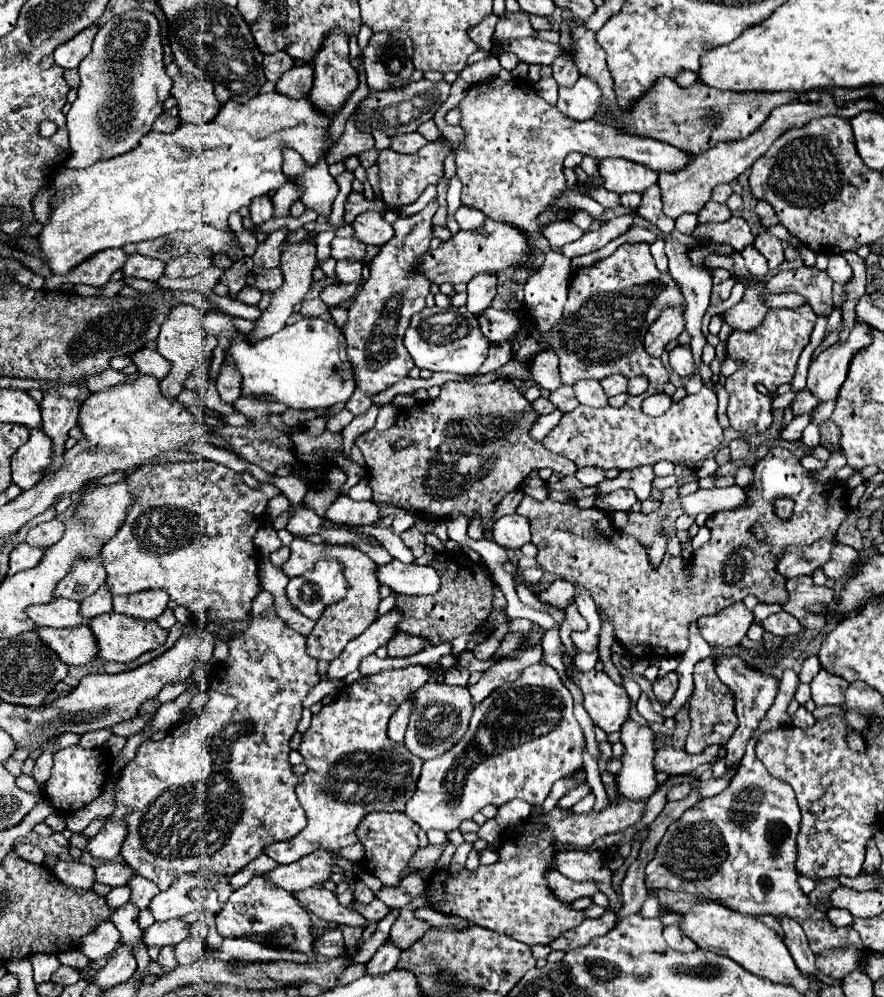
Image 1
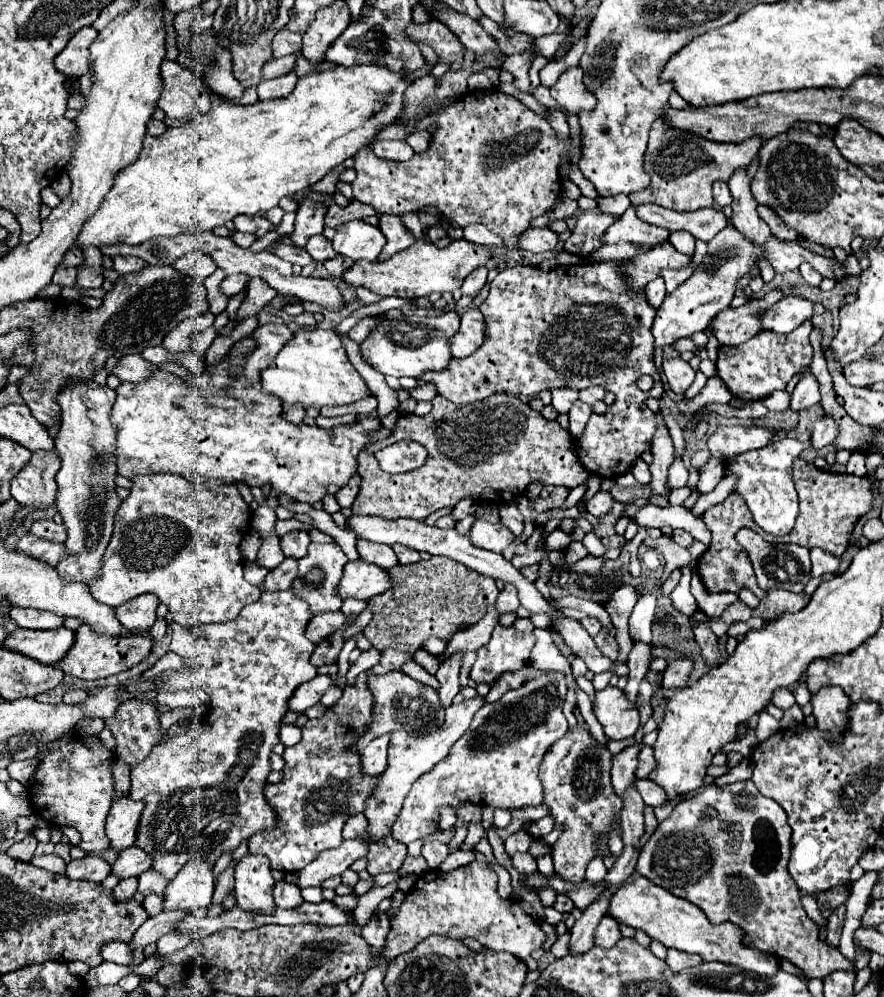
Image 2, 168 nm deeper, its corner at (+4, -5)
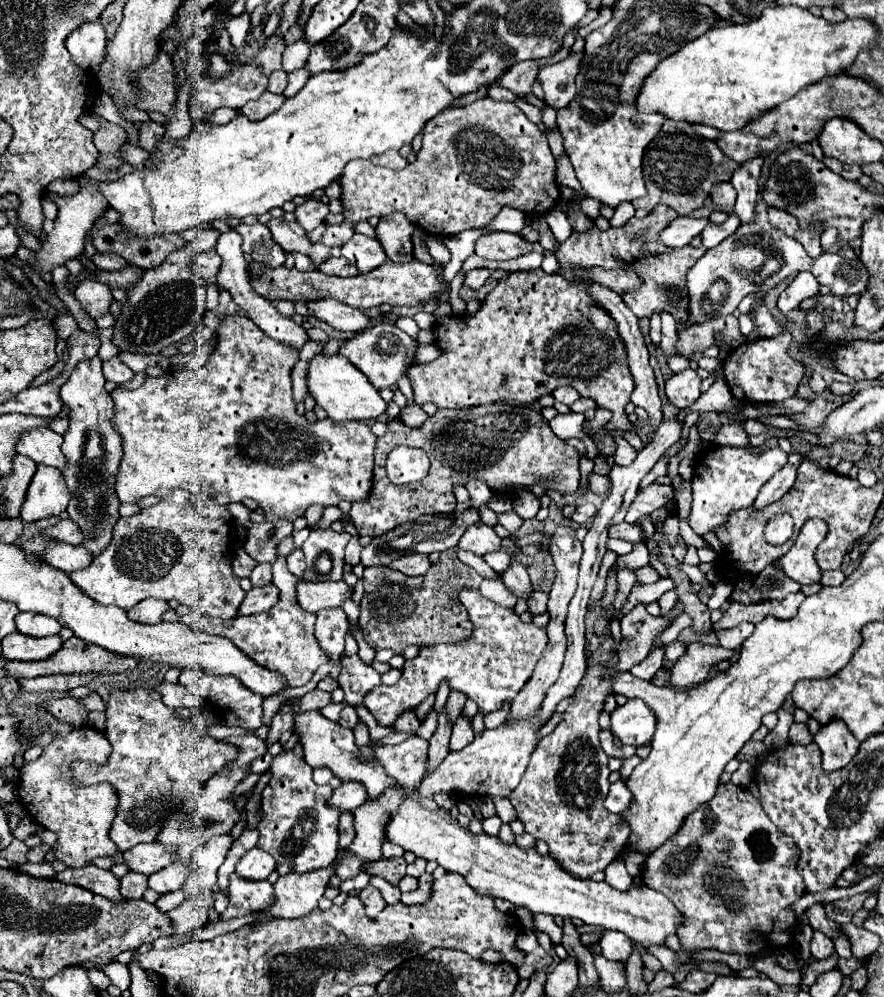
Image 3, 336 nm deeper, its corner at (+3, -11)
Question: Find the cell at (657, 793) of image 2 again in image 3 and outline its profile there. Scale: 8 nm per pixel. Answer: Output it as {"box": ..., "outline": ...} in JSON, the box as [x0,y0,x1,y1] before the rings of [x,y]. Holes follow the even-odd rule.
{"box":[605,780,633,814],"outline":[[[619,780],[619,782],[611,784],[609,796],[605,798],[605,808],[607,808],[609,812],[619,812],[619,814],[621,814],[621,812],[629,810],[631,804],[633,804],[633,796],[631,796],[629,788],[625,786],[625,782]]]}

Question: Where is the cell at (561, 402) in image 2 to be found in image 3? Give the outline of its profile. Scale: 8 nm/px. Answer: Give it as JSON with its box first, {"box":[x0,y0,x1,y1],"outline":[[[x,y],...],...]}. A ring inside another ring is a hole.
{"box":[553,388,579,406],"outline":[[[557,388],[553,392],[553,398],[555,398],[555,402],[561,402],[565,406],[571,406],[579,398],[579,394],[577,394],[575,388]]]}

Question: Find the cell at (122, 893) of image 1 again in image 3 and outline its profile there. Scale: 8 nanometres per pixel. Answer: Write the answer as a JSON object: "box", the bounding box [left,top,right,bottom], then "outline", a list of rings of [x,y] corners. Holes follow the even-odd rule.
{"box":[121,872,147,898],"outline":[[[129,872],[125,878],[121,878],[121,896],[123,898],[141,898],[147,890],[147,876],[141,876],[139,872]]]}

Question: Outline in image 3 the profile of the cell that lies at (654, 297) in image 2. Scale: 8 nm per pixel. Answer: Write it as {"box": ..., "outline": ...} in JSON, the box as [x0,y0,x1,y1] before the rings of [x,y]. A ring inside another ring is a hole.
{"box":[649,312,661,346],"outline":[[[657,312],[651,314],[651,332],[649,332],[649,336],[651,336],[651,342],[657,346],[659,340],[661,340],[661,318],[659,318]]]}

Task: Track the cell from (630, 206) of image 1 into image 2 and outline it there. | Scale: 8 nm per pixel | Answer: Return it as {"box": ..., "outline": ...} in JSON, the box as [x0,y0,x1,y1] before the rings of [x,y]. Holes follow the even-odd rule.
{"box":[636,204,728,240],"outline":[[[654,204],[636,206],[636,214],[640,220],[664,226],[668,230],[686,230],[698,240],[712,240],[720,230],[728,226],[728,218],[722,210],[716,208],[700,208],[696,212],[674,212]]]}

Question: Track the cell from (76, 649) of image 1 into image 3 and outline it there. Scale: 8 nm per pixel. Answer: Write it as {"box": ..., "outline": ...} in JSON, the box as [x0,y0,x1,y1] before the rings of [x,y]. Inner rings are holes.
{"box":[3,632,63,662],"outline":[[[13,632],[3,640],[3,658],[19,662],[37,662],[53,656],[61,646],[63,638],[59,634],[47,638],[33,638]]]}

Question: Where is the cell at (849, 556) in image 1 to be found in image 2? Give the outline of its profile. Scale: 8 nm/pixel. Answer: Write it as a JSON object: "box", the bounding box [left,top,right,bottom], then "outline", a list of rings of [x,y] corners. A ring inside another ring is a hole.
{"box":[810,548,840,578],"outline":[[[810,548],[810,560],[812,560],[812,570],[810,574],[814,578],[820,578],[824,574],[832,574],[836,572],[836,568],[840,566],[840,560],[834,558],[832,554],[824,552],[822,548]]]}

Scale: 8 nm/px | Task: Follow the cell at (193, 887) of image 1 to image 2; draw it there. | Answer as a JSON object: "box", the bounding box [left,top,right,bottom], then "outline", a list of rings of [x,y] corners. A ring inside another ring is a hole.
{"box":[164,858,214,910],"outline":[[[194,858],[176,874],[164,892],[166,910],[194,910],[212,904],[214,892],[214,866],[208,866],[204,858]]]}

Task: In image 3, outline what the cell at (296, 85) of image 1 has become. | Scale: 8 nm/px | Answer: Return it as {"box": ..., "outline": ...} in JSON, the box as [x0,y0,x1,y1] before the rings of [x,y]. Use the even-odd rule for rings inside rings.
{"box":[241,92,285,122],"outline":[[[265,92],[261,98],[251,100],[249,104],[245,104],[245,108],[241,108],[241,114],[245,114],[249,120],[257,122],[269,114],[273,114],[275,110],[279,110],[285,102],[283,94],[273,94],[273,92]]]}

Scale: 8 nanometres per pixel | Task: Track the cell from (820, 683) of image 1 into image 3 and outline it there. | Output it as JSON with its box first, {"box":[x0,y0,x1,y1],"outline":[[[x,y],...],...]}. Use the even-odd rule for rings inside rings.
{"box":[815,718,859,772],"outline":[[[833,718],[829,724],[821,726],[815,734],[815,744],[823,752],[823,768],[827,772],[847,766],[859,748],[859,740],[845,728],[841,718]]]}

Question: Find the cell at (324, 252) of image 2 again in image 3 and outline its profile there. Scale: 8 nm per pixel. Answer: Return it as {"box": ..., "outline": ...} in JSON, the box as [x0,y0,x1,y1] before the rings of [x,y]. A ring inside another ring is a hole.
{"box":[267,220,313,254],"outline":[[[271,220],[267,226],[273,232],[273,240],[277,240],[277,244],[281,244],[287,252],[295,250],[301,254],[309,254],[309,250],[313,248],[313,242],[309,242],[307,232],[297,222]]]}

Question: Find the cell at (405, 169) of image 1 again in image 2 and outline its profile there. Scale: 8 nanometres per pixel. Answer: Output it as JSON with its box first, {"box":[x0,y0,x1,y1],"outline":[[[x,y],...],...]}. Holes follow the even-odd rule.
{"box":[354,90,570,250],"outline":[[[474,90],[442,110],[428,150],[414,154],[408,162],[382,160],[370,148],[362,148],[354,156],[354,200],[370,204],[378,214],[398,216],[418,212],[424,206],[434,206],[444,218],[454,220],[460,228],[474,222],[484,224],[488,230],[498,234],[510,250],[516,250],[516,240],[526,228],[530,228],[530,220],[552,210],[560,198],[560,194],[548,194],[548,190],[560,190],[558,164],[562,156],[570,158],[570,148],[570,142],[560,146],[552,126],[516,98],[498,90]]]}

